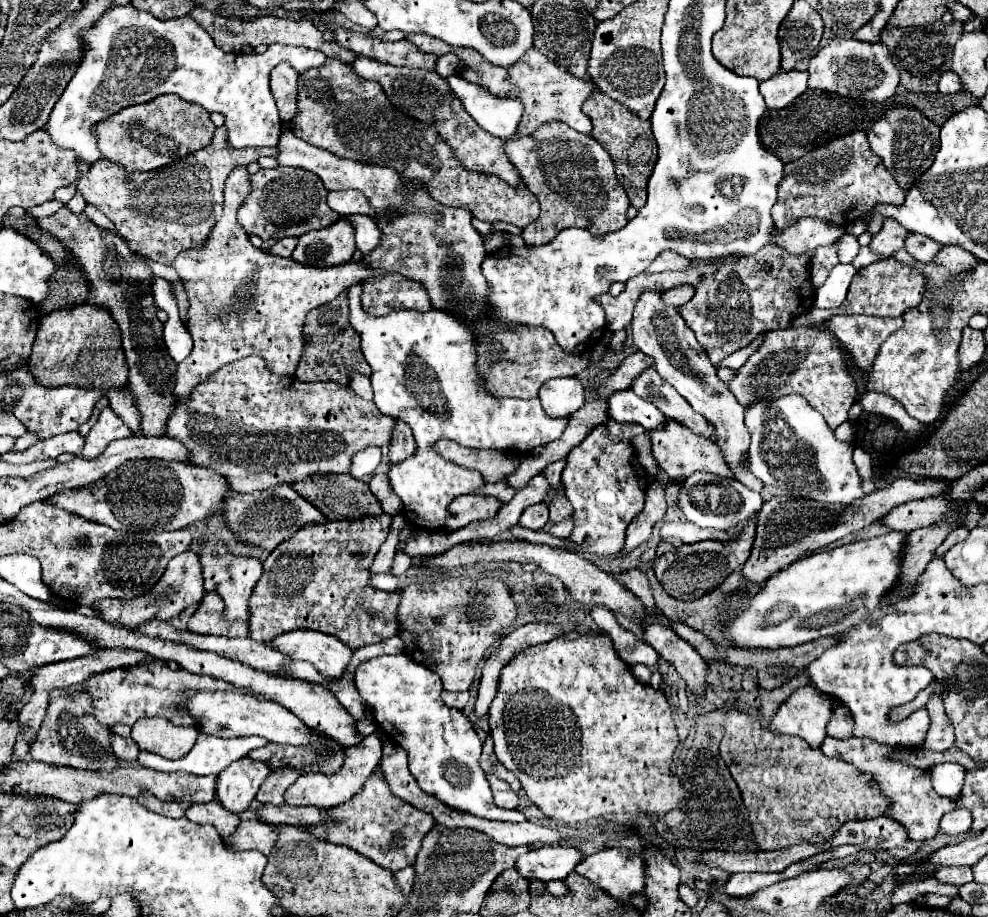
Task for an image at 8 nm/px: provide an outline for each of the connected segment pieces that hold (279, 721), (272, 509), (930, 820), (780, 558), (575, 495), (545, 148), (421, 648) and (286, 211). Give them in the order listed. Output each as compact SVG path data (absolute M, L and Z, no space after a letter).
M190 692L188 696L188 712L194 716L196 726L200 732L220 736L220 738L234 738L234 736L262 736L268 742L278 744L292 744L292 746L314 746L314 748L328 748L316 734L308 730L308 726L294 716L288 708L264 700L250 694L234 694L234 692Z
M280 484L280 488L270 488L268 492L252 492L252 494L230 492L224 504L224 524L234 532L236 540L252 546L262 546L268 552L272 552L280 542L288 540L304 524L312 522L326 524L328 520L322 516L320 510L316 510L312 504L300 498L300 494L288 484Z
M826 738L822 748L820 748L826 756L834 756L840 758L848 764L852 764L858 772L870 776L872 782L876 782L876 786L880 788L880 792L890 798L890 806L886 816L900 822L910 840L930 840L938 834L938 822L940 818L956 808L956 802L952 802L950 798L942 798L936 794L936 790L932 788L932 776L930 770L920 770L914 766L908 766L904 762L896 762L890 760L896 752L900 752L900 748L892 748L888 744L876 744L874 740L864 740L864 738L846 738L846 740L836 740L836 738Z
M900 478L894 480L884 490L874 490L872 494L864 496L862 500L856 500L850 506L844 504L820 504L812 500L802 498L790 498L790 496L774 496L768 502L764 502L762 510L758 512L758 526L756 526L756 540L752 546L752 554L744 564L744 578L748 582L762 582L768 580L774 572L782 570L784 566L820 550L828 544L864 530L866 526L878 522L884 518L894 506L900 506L910 500L924 500L934 498L944 492L944 486L950 480L944 478Z
M606 424L592 428L582 444L566 458L562 482L568 500L574 506L574 530L566 542L576 544L586 554L614 556L624 548L626 528L632 518L644 508L646 472L640 468L636 454L628 444L608 438Z
M542 124L532 136L506 140L504 150L520 172L522 182L540 202L540 216L524 228L522 238L530 246L548 244L560 230L578 226L602 236L626 226L630 200L614 176L614 164L608 152L588 134L580 134L566 124Z
M450 576L436 582L408 584L402 590L396 612L398 636L404 642L404 652L424 666L434 666L448 692L470 690L478 662L484 658L486 650L502 638L514 618L516 606L510 590L500 578L490 576Z
M290 166L260 170L254 176L250 176L250 184L252 184L252 192L238 210L238 222L246 230L246 234L256 234L262 240L270 240L270 238L280 240L286 236L298 238L310 230L326 228L340 218L326 204L328 190L324 188L322 180L308 170L290 168Z

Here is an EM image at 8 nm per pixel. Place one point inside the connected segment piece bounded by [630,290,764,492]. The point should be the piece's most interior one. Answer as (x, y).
(658, 330)

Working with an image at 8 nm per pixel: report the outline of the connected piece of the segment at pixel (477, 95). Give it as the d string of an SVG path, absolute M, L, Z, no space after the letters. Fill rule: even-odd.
M458 73L449 76L447 82L480 128L502 140L516 132L524 114L524 106L519 100L496 97L486 89L467 82Z

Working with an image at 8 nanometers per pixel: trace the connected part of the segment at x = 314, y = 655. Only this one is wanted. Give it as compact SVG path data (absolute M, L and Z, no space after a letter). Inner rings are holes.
M306 628L280 634L270 644L278 652L290 656L292 660L306 660L314 664L318 672L326 678L342 676L352 656L352 650L346 644L342 644L338 638Z

